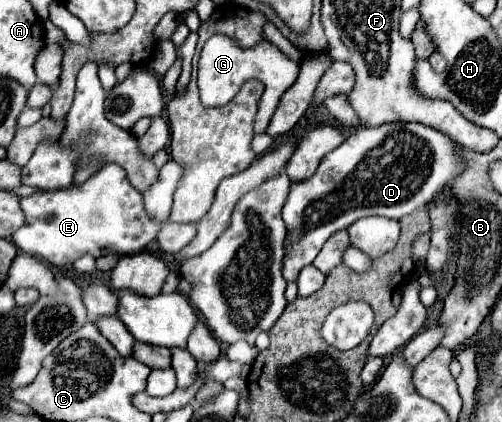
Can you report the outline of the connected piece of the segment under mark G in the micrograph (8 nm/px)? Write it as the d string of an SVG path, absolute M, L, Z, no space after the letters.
M216 34L212 36L200 54L200 64L198 64L198 88L200 88L200 98L206 106L224 106L228 100L234 98L234 94L242 88L242 84L250 78L262 80L266 84L264 98L258 102L258 114L254 118L254 132L262 134L266 132L272 114L278 108L280 96L296 82L300 72L300 64L284 56L272 42L264 40L256 48L240 48L238 42L226 34Z

